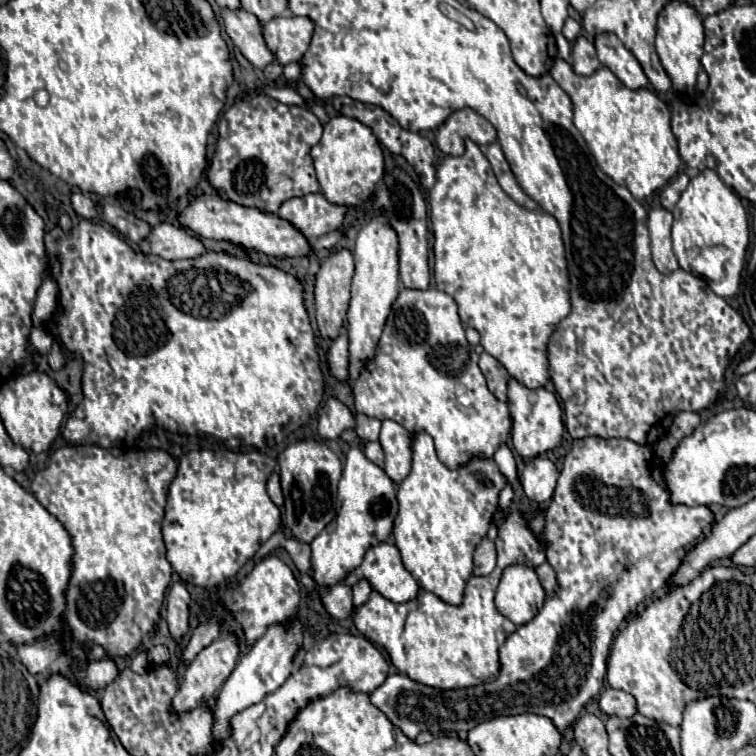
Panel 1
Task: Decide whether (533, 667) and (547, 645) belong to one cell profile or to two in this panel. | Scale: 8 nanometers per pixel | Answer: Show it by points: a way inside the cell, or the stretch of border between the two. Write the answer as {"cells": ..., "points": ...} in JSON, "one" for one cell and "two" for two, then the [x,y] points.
{"cells":"one","points":[[543,662]]}

